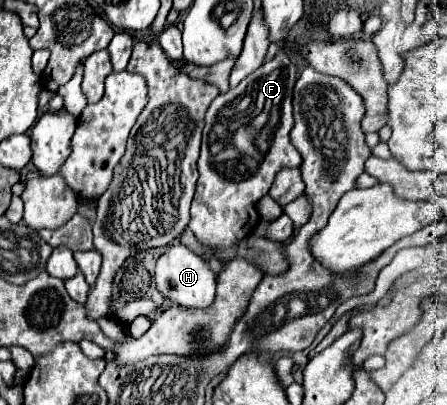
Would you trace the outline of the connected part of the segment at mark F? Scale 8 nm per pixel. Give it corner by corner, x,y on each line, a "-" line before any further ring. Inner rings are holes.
278,51
272,61
266,61
260,69
244,77
234,89
218,95
206,111
198,159
200,177
188,227
204,245
226,251
222,261
230,261
238,241
250,235
260,223
256,203
268,193
276,171
280,171
282,165
302,163
302,155
290,141
294,127
294,81
296,67
284,51

